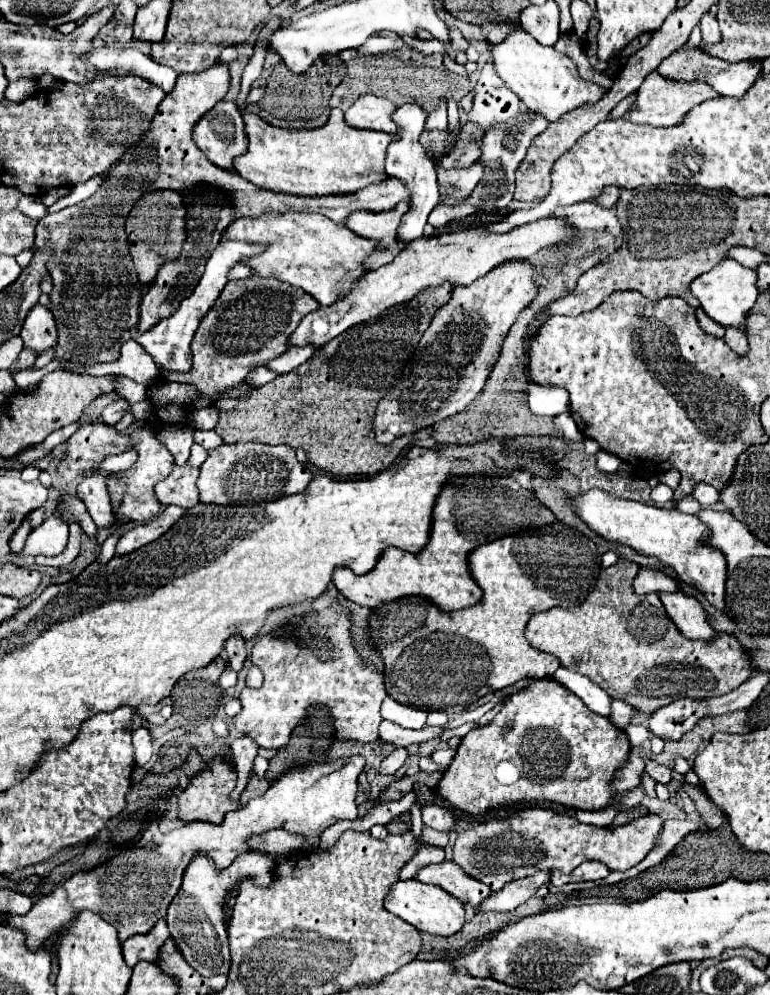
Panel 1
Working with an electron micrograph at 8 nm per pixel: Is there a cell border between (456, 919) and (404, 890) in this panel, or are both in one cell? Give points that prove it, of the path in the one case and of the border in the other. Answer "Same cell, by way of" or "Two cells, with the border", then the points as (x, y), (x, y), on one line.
Same cell, by way of (421, 908)

